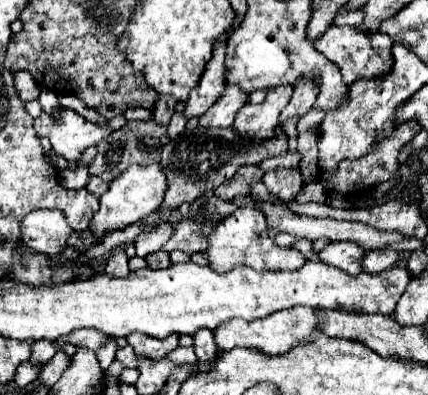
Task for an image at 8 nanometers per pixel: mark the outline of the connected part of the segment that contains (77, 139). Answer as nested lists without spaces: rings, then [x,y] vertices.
[[[62,109],[58,121],[42,113],[34,121],[34,129],[38,137],[48,137],[52,151],[66,161],[78,161],[84,149],[104,141],[114,131],[108,125],[96,125],[86,121],[72,109]]]

